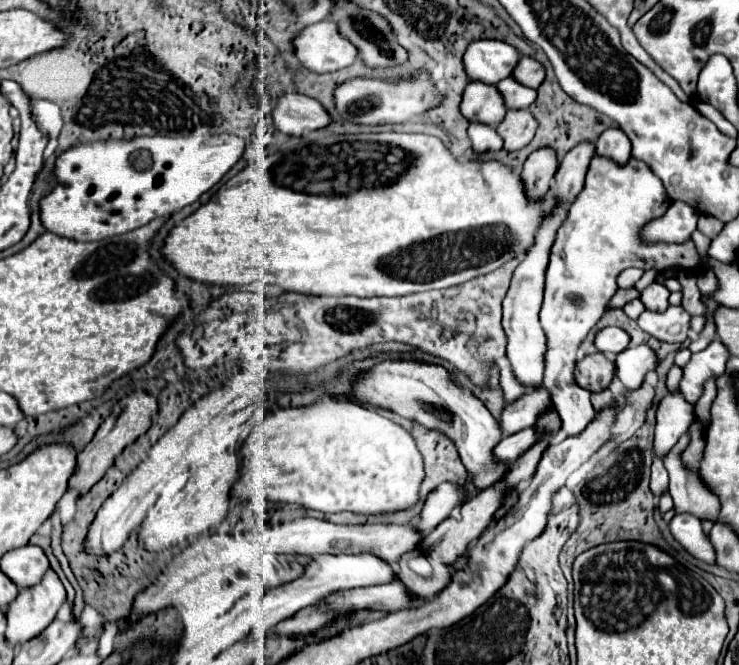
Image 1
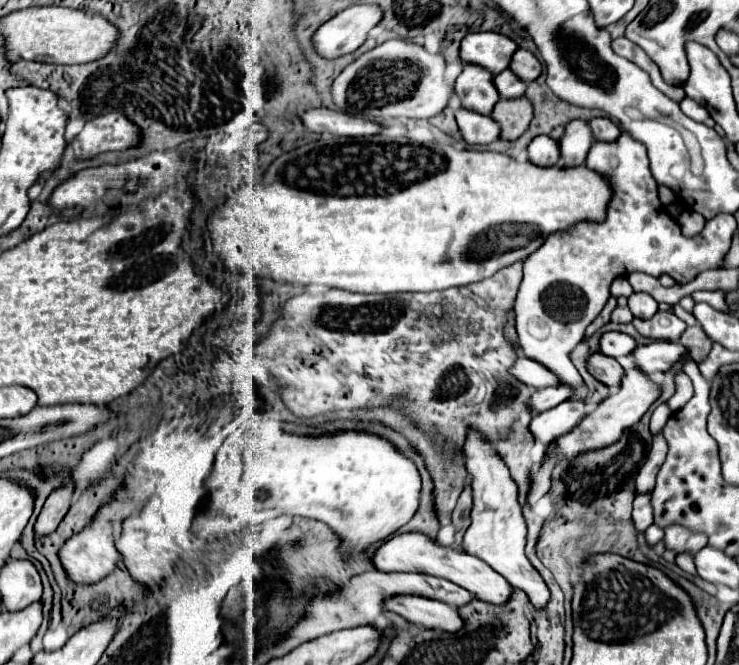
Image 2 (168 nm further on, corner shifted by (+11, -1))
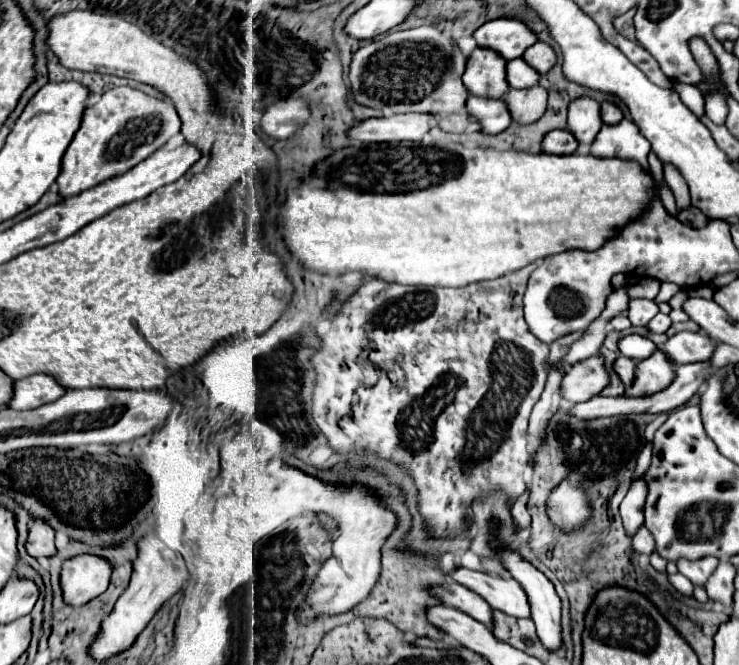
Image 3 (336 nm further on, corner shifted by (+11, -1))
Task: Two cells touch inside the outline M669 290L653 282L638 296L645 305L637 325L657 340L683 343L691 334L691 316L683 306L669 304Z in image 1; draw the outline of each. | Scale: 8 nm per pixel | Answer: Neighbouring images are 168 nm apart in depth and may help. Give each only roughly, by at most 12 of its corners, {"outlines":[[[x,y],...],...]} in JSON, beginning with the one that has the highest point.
{"outlines":[[[653,282],[638,296],[645,309],[665,312],[669,290]],[[683,306],[644,310],[637,325],[657,340],[683,343],[691,316]]]}

